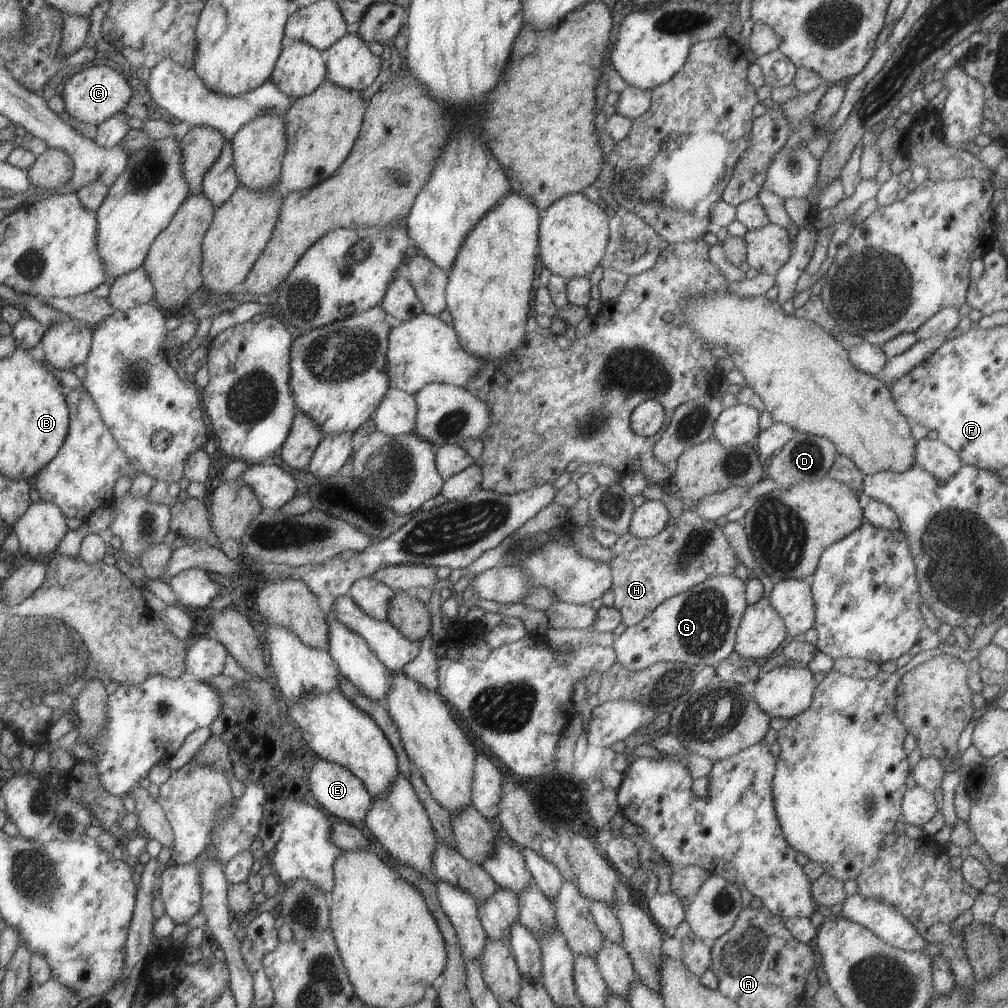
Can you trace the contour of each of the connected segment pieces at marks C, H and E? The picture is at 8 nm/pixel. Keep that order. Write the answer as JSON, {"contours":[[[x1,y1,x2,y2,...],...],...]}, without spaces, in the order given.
{"contours":[[[100,65,91,66,72,74,63,84,60,97,64,102,64,110,73,120,79,123,98,125,113,113,122,112,131,92,127,75,118,74,114,69]],[[682,510,676,518,669,518,667,526,651,538,637,538,627,532,617,537,611,547,613,558,608,562,611,569,612,590,614,594,613,608,621,615,626,627,643,620,658,604,672,596,703,582,715,575,733,575,739,559,733,554,729,543,721,532,722,527,711,520,703,520,693,510]],[[321,758,313,762,309,770,309,792,319,802,321,808,325,808,329,814,337,816,345,822,361,822,369,810,371,796,361,781,353,776,346,768]]]}

